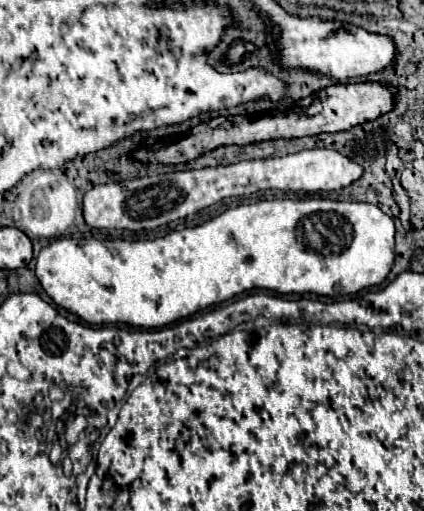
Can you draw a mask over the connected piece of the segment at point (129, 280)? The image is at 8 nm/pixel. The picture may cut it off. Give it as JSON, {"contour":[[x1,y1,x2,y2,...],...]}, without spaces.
{"contour":[[273,199,227,209,199,227,173,231,153,241,55,239,41,249,35,273,47,295,59,307,91,325,127,323,131,327,159,329,251,289,269,289,283,295,351,295,381,285,391,273,393,263,395,225,377,205,329,199]]}

